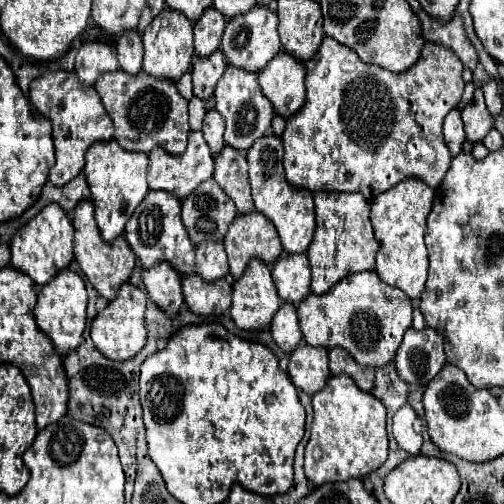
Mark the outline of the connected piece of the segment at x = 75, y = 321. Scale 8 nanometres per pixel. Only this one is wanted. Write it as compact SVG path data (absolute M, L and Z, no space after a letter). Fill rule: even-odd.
M70 268L60 270L48 284L42 286L38 294L38 302L34 306L36 324L40 330L44 330L50 336L60 356L66 356L68 352L78 348L86 326L86 304L88 304L88 294L84 288L84 280Z

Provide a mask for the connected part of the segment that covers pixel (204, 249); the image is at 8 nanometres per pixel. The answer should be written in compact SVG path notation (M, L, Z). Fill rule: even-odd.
M202 242L196 244L196 274L206 282L214 282L224 278L228 272L228 260L224 252L224 244L216 242Z

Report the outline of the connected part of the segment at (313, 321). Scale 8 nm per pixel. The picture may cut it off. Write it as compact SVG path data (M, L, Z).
M372 270L348 274L328 294L310 294L298 306L298 322L310 346L340 346L362 366L384 366L394 360L404 332L412 326L410 298L380 280Z

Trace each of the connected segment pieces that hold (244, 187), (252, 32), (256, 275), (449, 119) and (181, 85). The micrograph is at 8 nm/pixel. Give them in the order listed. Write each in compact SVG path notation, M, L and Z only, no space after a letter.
M224 146L220 154L214 156L216 170L214 180L220 184L220 188L234 200L240 214L254 212L250 182L248 182L248 162L244 152Z
M258 4L246 14L238 14L228 20L224 36L222 36L222 52L226 60L238 68L246 68L252 72L262 70L278 52L280 52L280 38L278 38L278 16L268 6Z
M252 258L232 286L232 320L242 330L262 330L270 324L280 304L270 268L260 258Z
M452 108L448 116L444 118L444 138L446 138L446 146L450 148L450 154L452 156L460 154L466 135L464 124L462 124L462 114L458 108Z
M184 74L178 82L176 82L176 88L178 88L178 92L186 98L186 100L190 100L194 94L192 94L192 76L190 74Z

